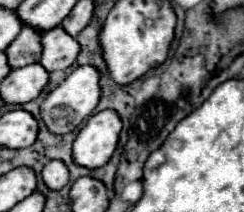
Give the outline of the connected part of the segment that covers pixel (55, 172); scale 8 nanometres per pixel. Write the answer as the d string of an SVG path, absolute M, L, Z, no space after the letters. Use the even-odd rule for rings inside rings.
M48 161L42 169L42 179L52 191L60 191L68 183L68 177L68 167L62 161Z

